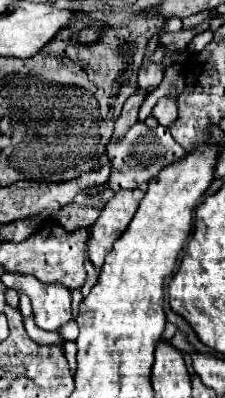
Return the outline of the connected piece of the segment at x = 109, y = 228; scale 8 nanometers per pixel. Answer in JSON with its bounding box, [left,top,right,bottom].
[87,189,145,271]

